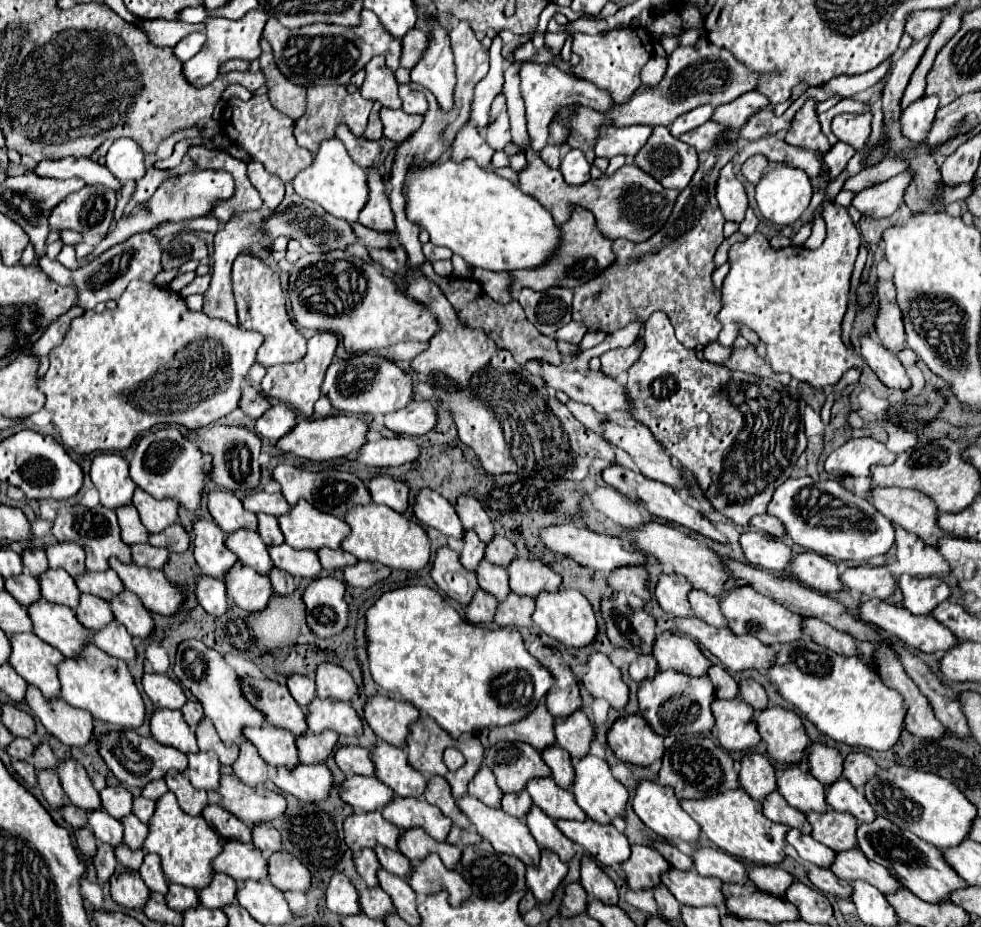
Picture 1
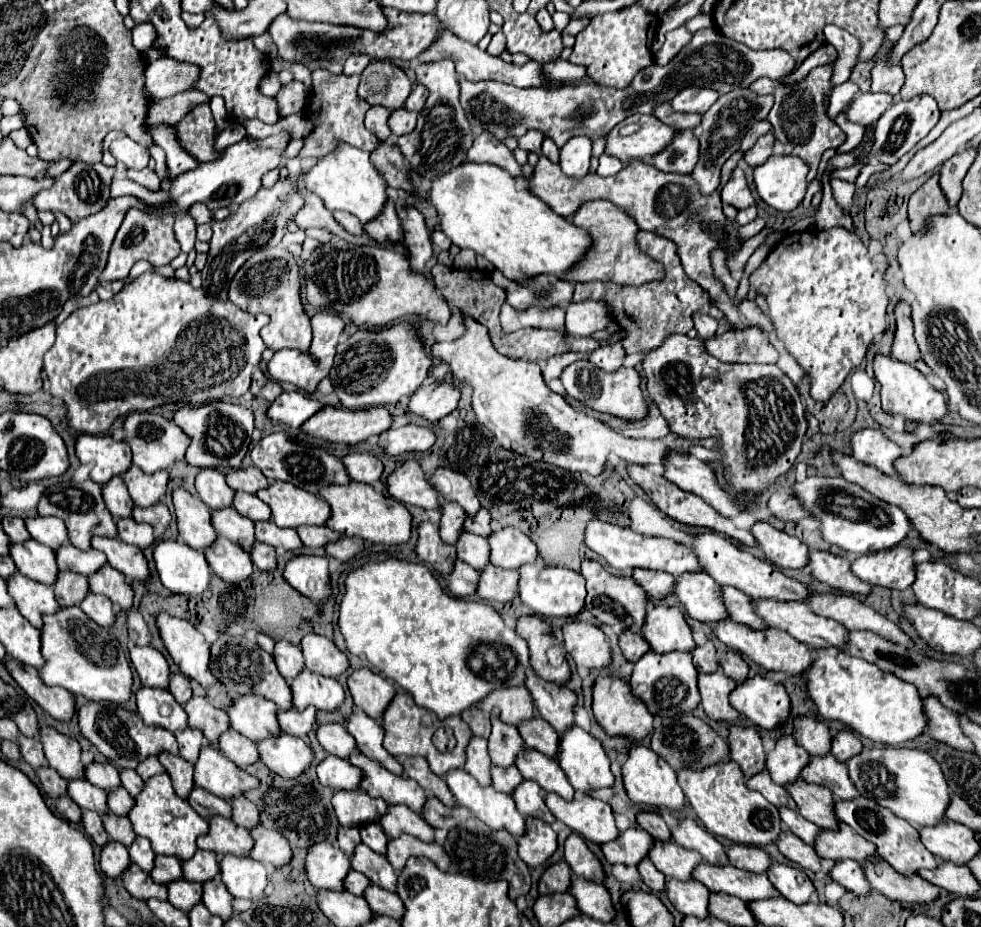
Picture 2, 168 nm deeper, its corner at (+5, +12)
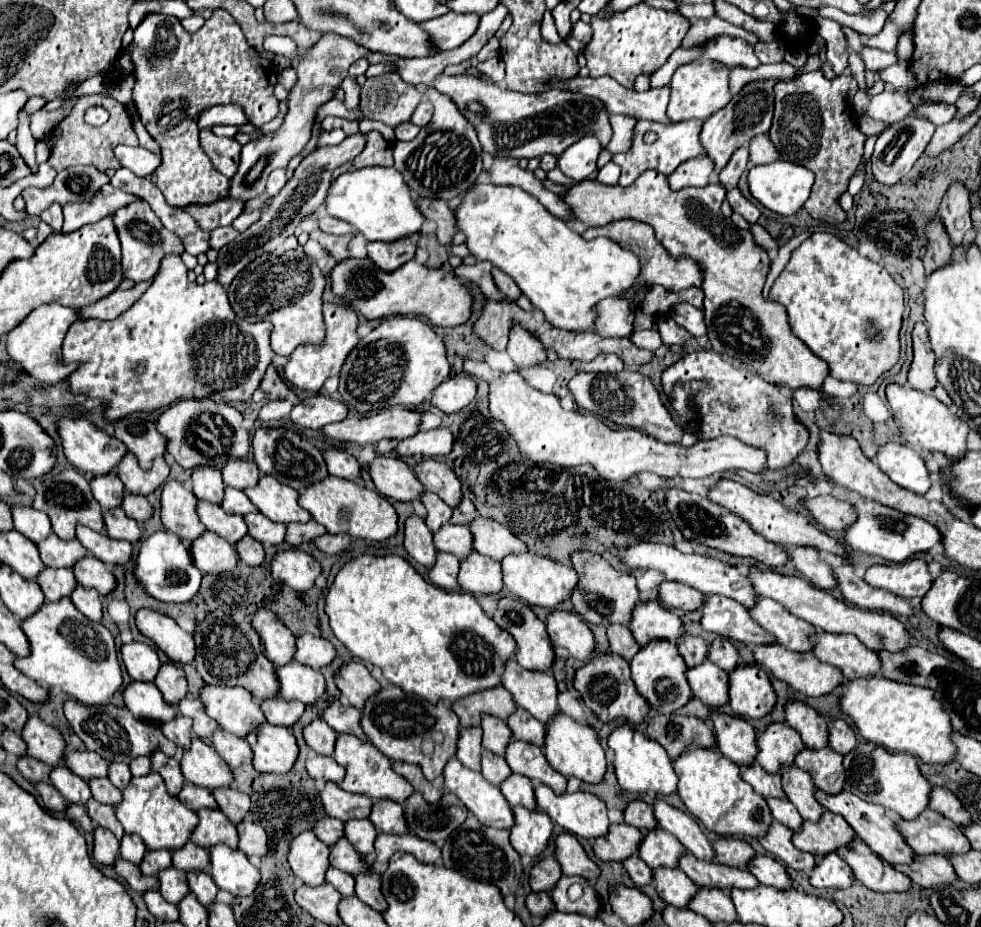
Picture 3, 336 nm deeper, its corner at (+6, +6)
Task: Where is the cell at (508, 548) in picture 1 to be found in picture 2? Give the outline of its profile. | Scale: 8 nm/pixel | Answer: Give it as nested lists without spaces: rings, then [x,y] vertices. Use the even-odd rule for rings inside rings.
[[[482,508],[474,518],[466,518],[466,522],[464,522],[464,530],[470,532],[470,534],[488,538],[488,536],[492,534],[492,526],[490,526],[490,522],[492,522],[490,512],[488,512],[486,508]]]

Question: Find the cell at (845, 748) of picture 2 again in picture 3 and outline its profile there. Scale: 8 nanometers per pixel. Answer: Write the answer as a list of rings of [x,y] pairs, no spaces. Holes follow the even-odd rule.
[[[835,720],[829,730],[829,746],[839,754],[847,754],[855,746],[855,732],[845,720]]]

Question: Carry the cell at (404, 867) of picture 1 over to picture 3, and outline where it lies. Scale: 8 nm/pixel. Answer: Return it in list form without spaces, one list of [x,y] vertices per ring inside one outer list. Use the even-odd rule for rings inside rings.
[[[353,818],[345,822],[345,838],[359,854],[373,854],[373,838],[377,838],[377,830],[371,820]]]

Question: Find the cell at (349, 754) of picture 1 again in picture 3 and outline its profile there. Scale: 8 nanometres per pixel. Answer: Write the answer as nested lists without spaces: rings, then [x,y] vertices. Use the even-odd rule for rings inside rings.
[[[315,718],[311,724],[303,728],[303,738],[311,746],[311,750],[315,750],[317,754],[331,756],[337,732],[323,718]]]

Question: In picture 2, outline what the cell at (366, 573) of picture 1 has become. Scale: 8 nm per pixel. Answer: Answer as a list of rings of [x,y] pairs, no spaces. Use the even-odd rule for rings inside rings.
[[[342,538],[340,542],[326,544],[328,556],[332,556],[340,562],[348,562],[354,554],[358,554],[362,550],[364,550],[364,540],[358,540],[358,538]]]

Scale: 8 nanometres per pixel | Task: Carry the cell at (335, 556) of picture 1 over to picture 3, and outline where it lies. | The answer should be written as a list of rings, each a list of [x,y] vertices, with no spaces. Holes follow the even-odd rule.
[[[309,520],[305,524],[301,522],[291,522],[287,524],[287,534],[285,534],[285,542],[291,544],[291,546],[301,546],[303,542],[311,542],[313,538],[325,534],[325,526]]]

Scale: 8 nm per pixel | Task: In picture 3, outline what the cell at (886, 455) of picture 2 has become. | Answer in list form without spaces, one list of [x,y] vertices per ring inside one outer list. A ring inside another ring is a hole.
[[[885,444],[879,448],[877,458],[873,460],[895,484],[905,490],[925,494],[931,488],[929,470],[921,454],[909,446]]]

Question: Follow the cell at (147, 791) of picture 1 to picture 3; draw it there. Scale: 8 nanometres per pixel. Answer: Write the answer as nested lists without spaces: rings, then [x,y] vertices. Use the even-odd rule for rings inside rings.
[[[139,756],[139,758],[133,758],[133,762],[129,762],[129,768],[133,776],[145,776],[151,772],[151,762],[147,756]]]

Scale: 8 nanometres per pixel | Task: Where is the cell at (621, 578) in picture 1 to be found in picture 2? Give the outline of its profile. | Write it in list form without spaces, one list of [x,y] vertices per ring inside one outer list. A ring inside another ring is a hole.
[[[634,568],[632,578],[644,588],[648,598],[664,598],[666,594],[672,592],[674,586],[674,578],[670,574],[648,568]]]

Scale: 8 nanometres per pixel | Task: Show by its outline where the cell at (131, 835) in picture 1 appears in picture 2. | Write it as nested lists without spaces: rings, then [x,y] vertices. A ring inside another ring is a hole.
[[[118,788],[118,790],[114,790],[114,792],[108,794],[108,806],[110,806],[110,810],[112,810],[116,816],[124,818],[124,816],[128,816],[128,812],[132,810],[134,798],[132,798],[124,788]]]

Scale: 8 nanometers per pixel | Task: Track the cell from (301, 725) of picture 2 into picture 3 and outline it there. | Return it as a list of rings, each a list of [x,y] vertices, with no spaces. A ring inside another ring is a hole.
[[[273,696],[273,698],[267,698],[267,700],[261,700],[261,710],[267,718],[269,724],[275,724],[275,726],[293,726],[299,716],[303,714],[305,710],[305,704],[295,700],[295,702],[289,702],[289,700],[283,700],[281,696]]]

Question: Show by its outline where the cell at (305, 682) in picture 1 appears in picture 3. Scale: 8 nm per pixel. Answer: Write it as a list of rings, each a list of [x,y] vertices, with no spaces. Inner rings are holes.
[[[257,608],[251,618],[251,626],[261,638],[265,656],[275,664],[281,666],[293,658],[295,636],[293,632],[279,620],[279,616],[269,608]]]

